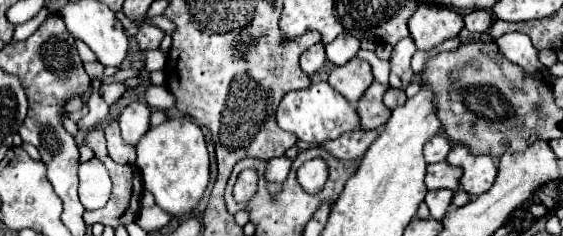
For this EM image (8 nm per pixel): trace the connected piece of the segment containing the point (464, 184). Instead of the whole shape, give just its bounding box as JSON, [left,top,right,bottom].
[445,145,497,199]

